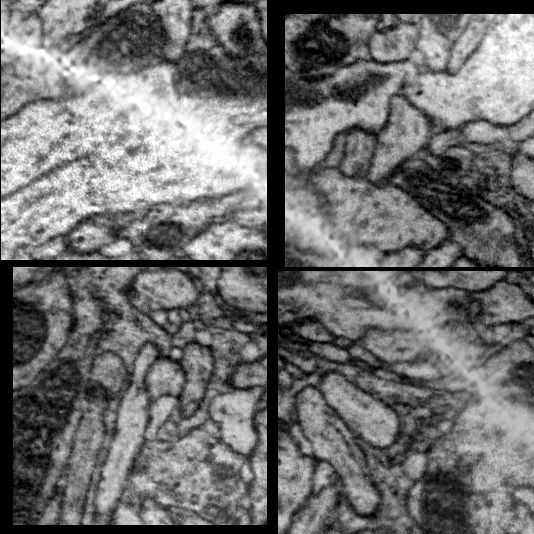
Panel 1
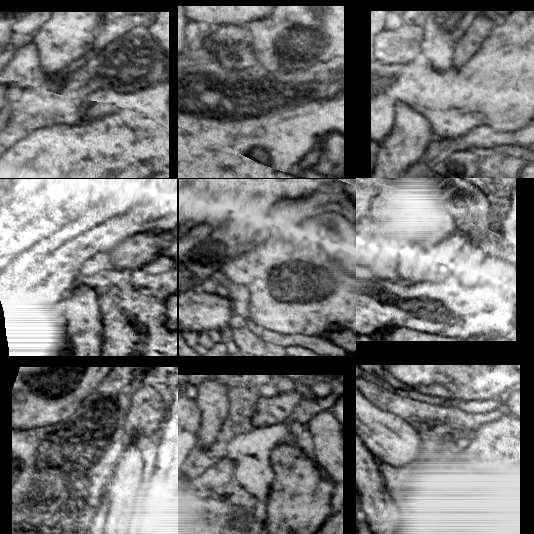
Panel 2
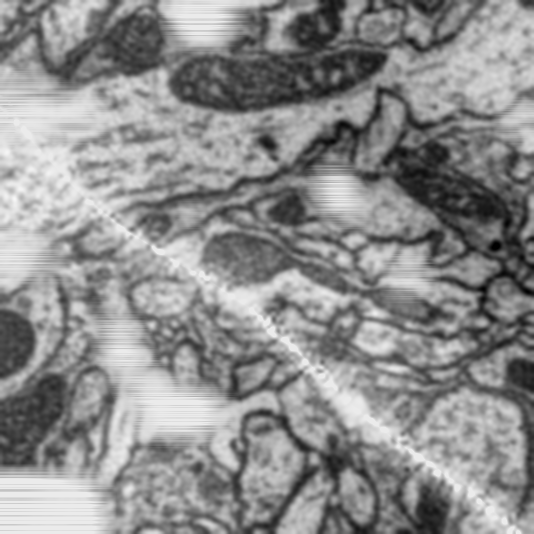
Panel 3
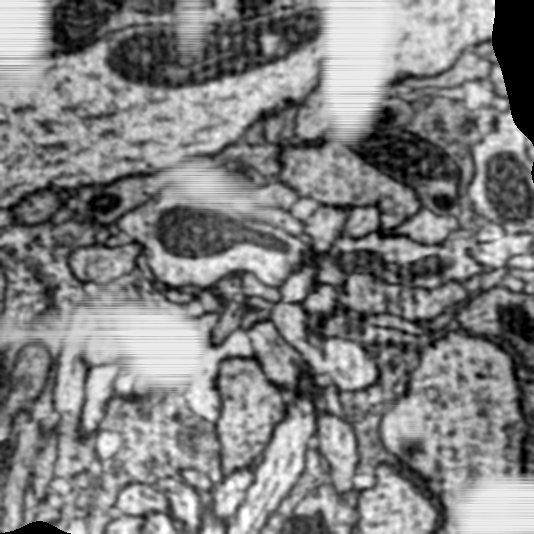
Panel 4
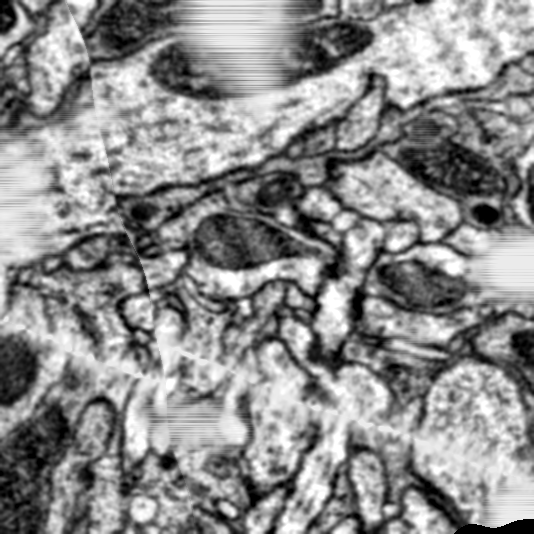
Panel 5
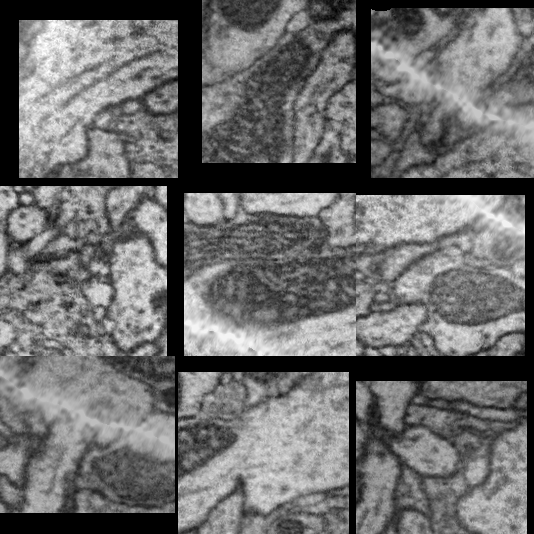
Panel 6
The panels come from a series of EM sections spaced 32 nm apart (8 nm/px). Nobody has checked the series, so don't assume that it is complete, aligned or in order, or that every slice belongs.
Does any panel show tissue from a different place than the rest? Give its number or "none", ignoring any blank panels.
none

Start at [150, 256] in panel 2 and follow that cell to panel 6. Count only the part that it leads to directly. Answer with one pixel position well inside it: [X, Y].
[168, 98]

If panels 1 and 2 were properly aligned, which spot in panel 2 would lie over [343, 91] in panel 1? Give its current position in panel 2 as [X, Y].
[319, 89]

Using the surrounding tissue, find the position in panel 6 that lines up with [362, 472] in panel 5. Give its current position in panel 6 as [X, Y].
[408, 528]

